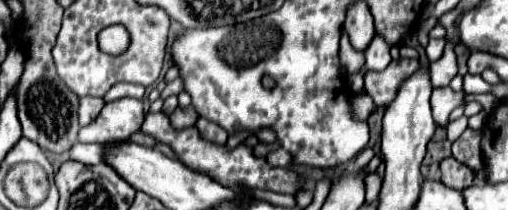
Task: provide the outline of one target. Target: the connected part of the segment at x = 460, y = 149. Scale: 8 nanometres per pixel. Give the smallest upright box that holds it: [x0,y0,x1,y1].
[453,128,483,172]

